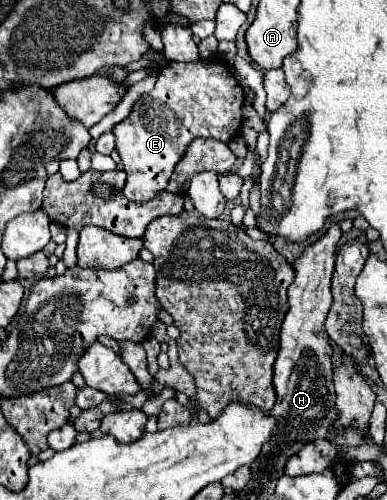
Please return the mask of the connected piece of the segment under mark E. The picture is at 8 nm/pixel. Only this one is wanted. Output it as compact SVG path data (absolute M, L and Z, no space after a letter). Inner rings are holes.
M221 58L161 66L155 88L141 96L129 118L113 128L117 152L127 172L123 196L143 202L165 190L175 164L195 138L215 138L227 144L243 124L243 100L243 88Z

